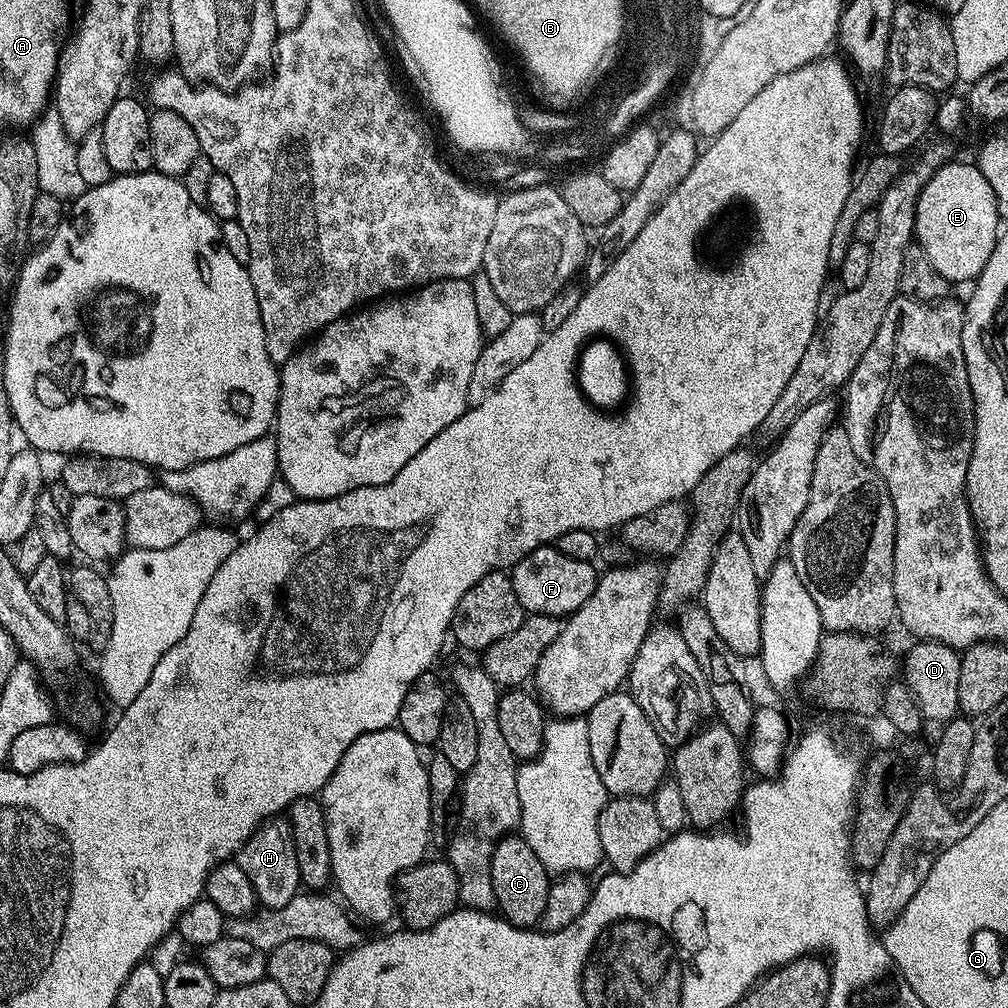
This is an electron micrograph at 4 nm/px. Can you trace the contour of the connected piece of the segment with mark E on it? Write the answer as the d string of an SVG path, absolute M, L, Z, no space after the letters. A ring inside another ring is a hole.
M975 163L943 164L926 182L916 207L915 243L930 258L930 266L953 285L963 280L975 281L982 274L986 262L996 245L996 237L1002 231L998 214L998 202L990 182Z

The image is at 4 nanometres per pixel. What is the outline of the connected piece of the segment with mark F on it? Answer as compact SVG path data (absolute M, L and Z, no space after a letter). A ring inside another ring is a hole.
M545 546L526 554L516 567L511 569L514 594L518 594L518 602L525 613L538 616L554 616L567 618L584 605L586 598L594 594L598 583L598 572L586 560L566 558L555 546Z

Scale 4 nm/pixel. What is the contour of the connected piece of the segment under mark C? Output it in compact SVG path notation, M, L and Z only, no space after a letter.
M509 834L496 843L490 858L490 879L494 881L494 898L499 915L515 928L535 929L546 910L550 873L542 866L538 854L530 850L523 836Z

